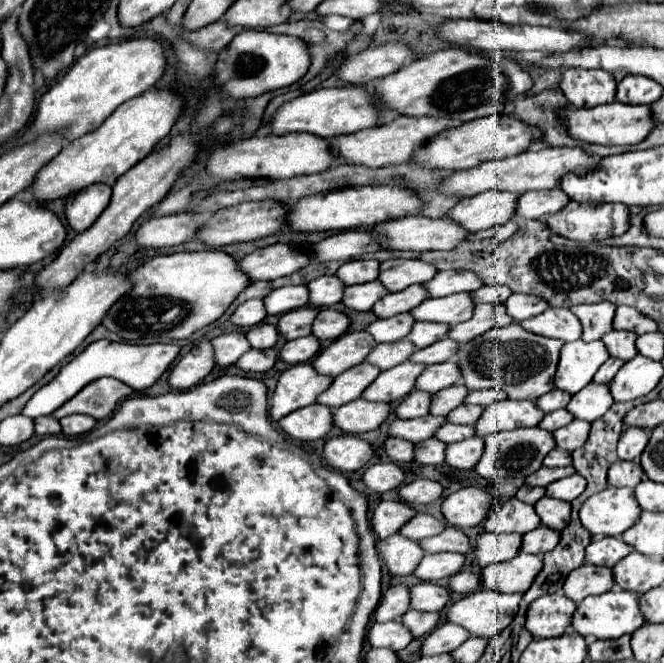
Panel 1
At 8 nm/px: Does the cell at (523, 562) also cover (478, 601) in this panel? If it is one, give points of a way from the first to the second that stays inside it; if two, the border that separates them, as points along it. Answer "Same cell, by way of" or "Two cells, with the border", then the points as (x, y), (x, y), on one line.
Two cells, with the border (482, 587), (491, 589), (492, 591), (497, 591), (498, 593), (518, 592), (523, 594)

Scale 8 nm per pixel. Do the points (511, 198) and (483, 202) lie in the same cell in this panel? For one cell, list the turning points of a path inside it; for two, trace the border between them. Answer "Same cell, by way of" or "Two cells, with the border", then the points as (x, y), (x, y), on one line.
Same cell, by way of (497, 196)

